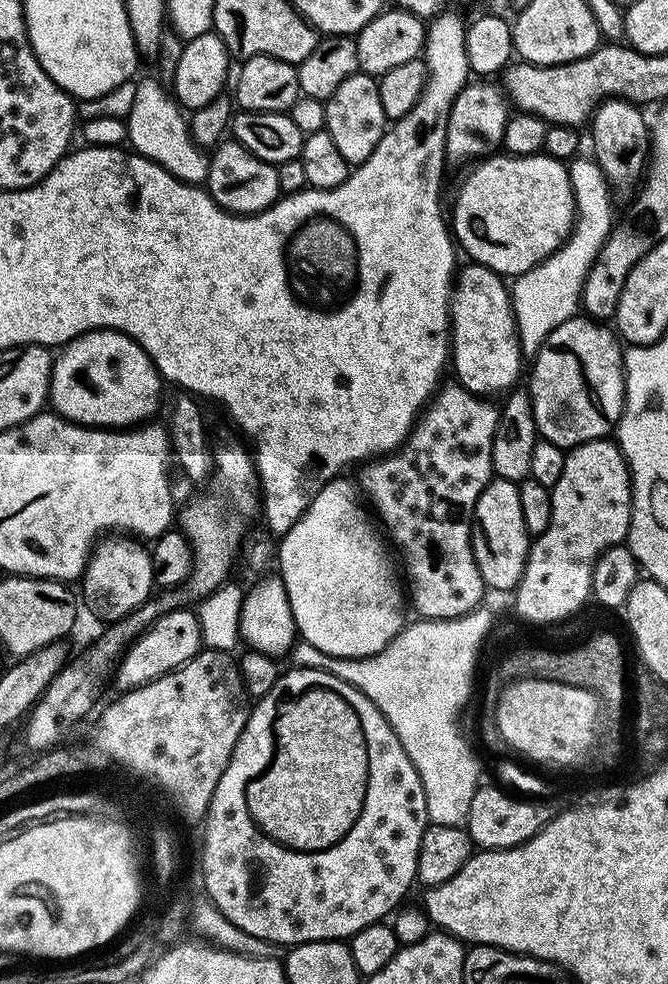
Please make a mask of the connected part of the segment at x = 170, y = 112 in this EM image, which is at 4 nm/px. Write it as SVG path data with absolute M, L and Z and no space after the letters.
M159 79L144 80L132 92L132 105L128 108L126 115L126 140L130 145L131 151L137 152L139 156L144 156L148 160L154 161L158 166L162 166L174 178L178 178L187 184L203 185L208 178L209 153L196 143L192 132L188 129L188 120L182 111L180 104L162 88Z

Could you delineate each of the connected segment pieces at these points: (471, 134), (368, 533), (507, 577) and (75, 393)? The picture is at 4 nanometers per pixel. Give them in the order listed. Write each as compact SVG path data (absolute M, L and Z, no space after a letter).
M475 82L465 84L458 98L454 98L450 106L444 147L444 155L449 161L472 160L471 162L476 162L493 155L504 143L510 115L510 101L499 83L476 83L480 84L475 84Z
M337 478L330 482L326 482L322 486L322 490L318 490L318 494L310 502L308 509L306 509L305 512L292 523L288 532L283 533L282 539L284 539L284 541L282 541L281 544L279 542L278 544L278 564L280 562L278 575L285 584L286 594L288 595L290 602L290 610L293 611L293 618L296 623L299 639L309 643L310 646L314 646L320 650L322 654L341 656L347 660L360 660L363 656L373 656L374 654L378 654L379 651L383 650L383 648L404 629L406 625L406 619L404 619L404 604L406 608L406 596L405 593L404 596L400 593L400 584L396 581L396 572L392 569L391 558L388 557L389 545L386 543L385 537L382 535L377 521L370 515L369 509L366 507L365 501L362 499L357 485L353 483L353 481L351 484L350 481L344 479L345 478Z
M489 480L476 503L474 524L478 529L479 543L480 540L484 543L479 565L485 589L511 593L522 578L530 543L526 522L522 518L522 501L518 499L517 481Z
M111 330L83 332L77 340L63 345L59 352L52 362L52 377L48 387L48 399L57 416L65 416L76 424L87 424L89 428L117 430L139 426L155 417L152 415L160 404L162 377L142 346L129 336Z

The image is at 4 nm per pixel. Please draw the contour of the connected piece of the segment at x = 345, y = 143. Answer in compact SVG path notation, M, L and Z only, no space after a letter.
M362 71L355 72L332 97L326 102L326 130L330 138L334 138L342 158L346 158L349 166L366 162L370 154L374 154L374 146L384 137L390 121L382 110L382 97L378 94L378 80L375 76L367 76Z

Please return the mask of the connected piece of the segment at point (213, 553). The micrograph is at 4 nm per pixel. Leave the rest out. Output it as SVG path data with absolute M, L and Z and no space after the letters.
M228 444L225 448L216 448L214 457L214 483L216 482L216 492L220 496L200 496L178 512L179 531L184 533L192 548L192 572L184 581L182 590L161 591L160 597L157 595L150 598L129 616L109 623L105 627L108 629L81 656L73 655L69 659L26 717L26 723L23 725L24 744L29 748L29 753L47 752L61 743L60 735L70 731L91 710L92 703L96 700L96 687L107 676L109 679L113 675L132 641L139 638L159 616L187 605L184 603L187 602L188 596L194 602L208 597L229 579L228 571L232 568L232 559L235 556L237 559L242 548L240 539L244 536L244 526L232 516L232 512L237 512L240 516L252 516L261 511L260 477L256 474L254 457L247 447L239 448L236 444Z

